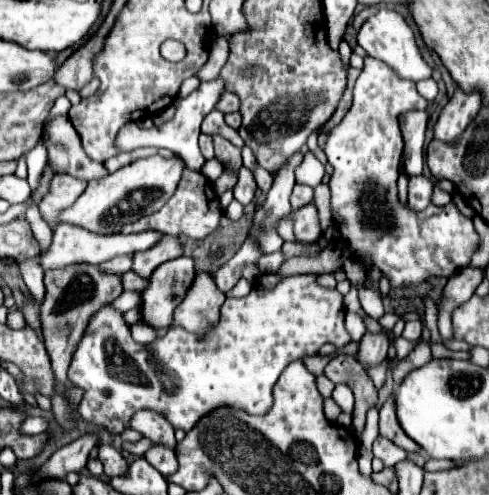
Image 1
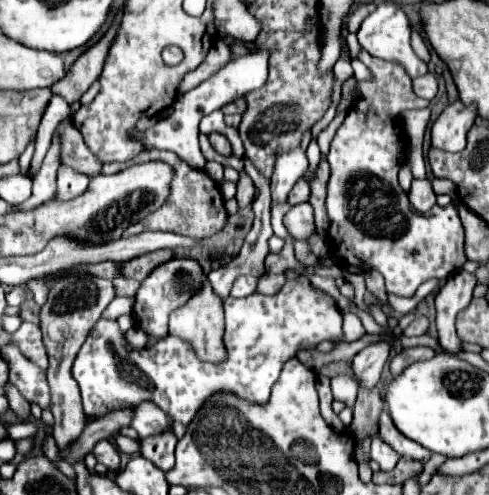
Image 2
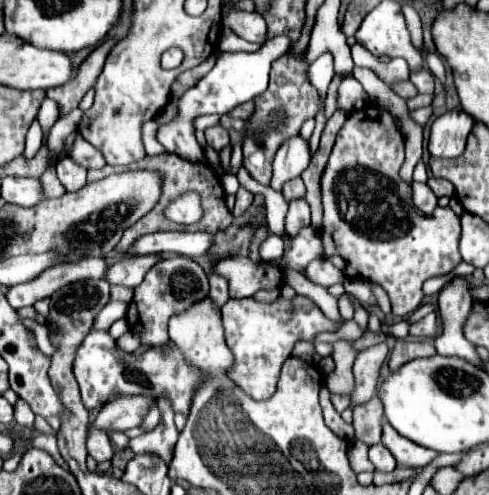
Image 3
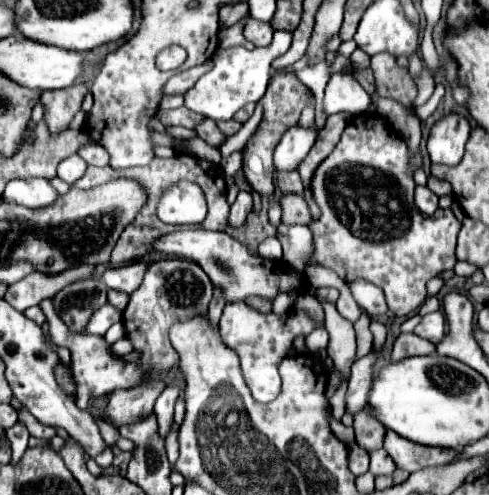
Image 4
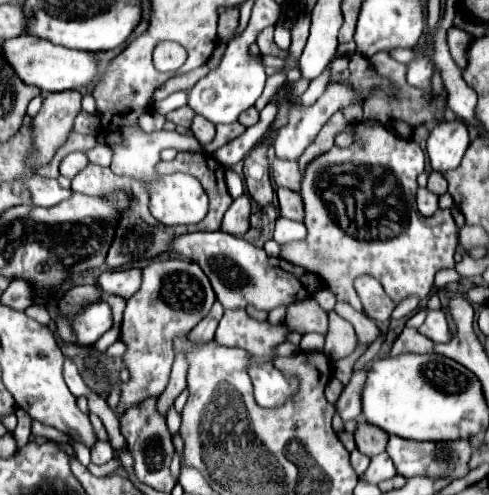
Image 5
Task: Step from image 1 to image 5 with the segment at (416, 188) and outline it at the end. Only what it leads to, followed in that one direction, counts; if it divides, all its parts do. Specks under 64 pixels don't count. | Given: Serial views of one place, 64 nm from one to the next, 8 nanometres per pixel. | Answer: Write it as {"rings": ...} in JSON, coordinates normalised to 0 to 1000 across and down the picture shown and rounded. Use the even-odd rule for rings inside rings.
{"rings":[[[855,380],[855,424],[863,436],[883,436],[896,424],[896,396],[871,380]]]}

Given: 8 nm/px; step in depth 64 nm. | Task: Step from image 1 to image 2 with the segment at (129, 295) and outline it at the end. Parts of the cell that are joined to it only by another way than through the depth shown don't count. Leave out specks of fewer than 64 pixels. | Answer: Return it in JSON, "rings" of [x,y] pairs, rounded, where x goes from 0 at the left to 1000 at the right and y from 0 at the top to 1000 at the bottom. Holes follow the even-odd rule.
{"rings":[[[233,602],[221,622],[209,630],[209,642],[213,646],[237,646],[245,642],[249,634],[262,634],[270,630],[270,614],[274,614],[274,602]]]}

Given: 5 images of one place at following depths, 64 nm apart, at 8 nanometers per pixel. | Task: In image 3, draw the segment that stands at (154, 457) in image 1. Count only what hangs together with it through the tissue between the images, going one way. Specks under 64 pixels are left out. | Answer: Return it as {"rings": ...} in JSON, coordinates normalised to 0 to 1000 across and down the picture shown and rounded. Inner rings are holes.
{"rings":[[[323,804],[319,820],[323,820],[323,828],[335,828],[335,848],[327,848],[327,857],[311,873],[299,873],[294,881],[266,889],[262,905],[274,917],[327,913],[327,921],[335,921],[335,929],[352,929],[352,901],[364,889],[364,869],[356,861],[356,828],[352,828],[344,804]]]}

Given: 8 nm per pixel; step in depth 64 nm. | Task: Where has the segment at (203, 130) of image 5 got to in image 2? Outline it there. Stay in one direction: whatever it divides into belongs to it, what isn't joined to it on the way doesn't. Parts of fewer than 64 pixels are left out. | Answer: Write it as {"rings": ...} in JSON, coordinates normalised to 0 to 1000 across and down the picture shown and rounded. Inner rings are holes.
{"rings":[[[434,267],[434,271],[425,271],[425,279],[429,279],[434,299],[438,299],[446,311],[454,311],[454,315],[466,315],[466,311],[470,311],[470,287],[466,287],[462,275],[454,275],[454,271],[446,271],[446,267]]]}

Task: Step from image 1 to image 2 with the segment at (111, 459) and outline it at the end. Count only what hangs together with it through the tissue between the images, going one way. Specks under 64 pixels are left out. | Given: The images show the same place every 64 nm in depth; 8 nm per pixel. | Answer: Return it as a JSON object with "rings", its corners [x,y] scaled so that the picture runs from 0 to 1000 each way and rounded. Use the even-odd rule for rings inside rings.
{"rings":[[[204,889],[192,905],[188,917],[196,921],[200,933],[209,933],[221,949],[241,949],[245,945],[245,917],[241,909],[221,893],[221,889]]]}

